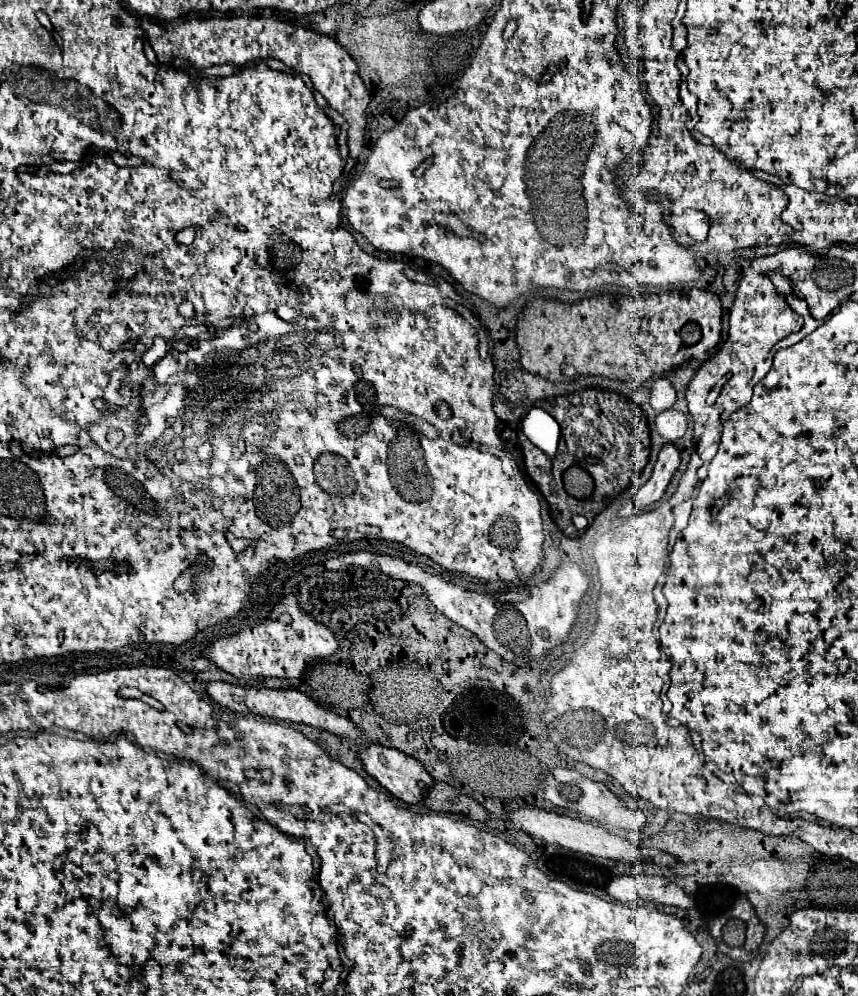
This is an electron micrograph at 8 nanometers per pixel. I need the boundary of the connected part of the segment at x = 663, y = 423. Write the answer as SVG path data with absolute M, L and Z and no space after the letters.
M669 408L669 410L663 410L657 414L655 426L657 426L657 432L665 440L675 442L675 440L683 438L683 434L687 430L687 416L675 408Z

